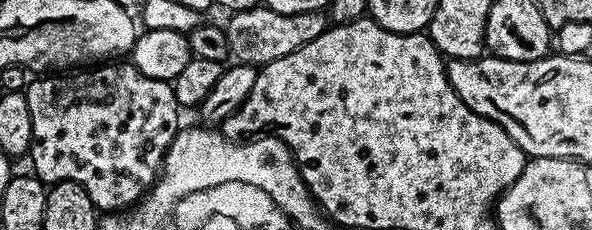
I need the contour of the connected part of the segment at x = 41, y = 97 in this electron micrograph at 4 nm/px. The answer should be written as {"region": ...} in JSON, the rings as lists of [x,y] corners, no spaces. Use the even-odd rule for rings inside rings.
{"region":[[[103,62],[90,70],[79,70],[74,74],[47,74],[42,78],[35,79],[32,79],[25,89],[25,95],[29,102],[29,118],[33,118],[33,138],[31,139],[29,161],[31,160],[32,166],[35,167],[32,168],[34,175],[48,186],[60,184],[66,180],[77,182],[77,186],[81,186],[87,191],[89,198],[95,203],[96,209],[100,213],[122,213],[124,210],[138,205],[139,201],[151,191],[152,184],[158,180],[159,173],[163,170],[165,154],[181,127],[181,121],[179,121],[181,109],[175,97],[174,87],[166,80],[149,78],[145,74],[141,74],[141,70],[137,70],[130,62]]]}

